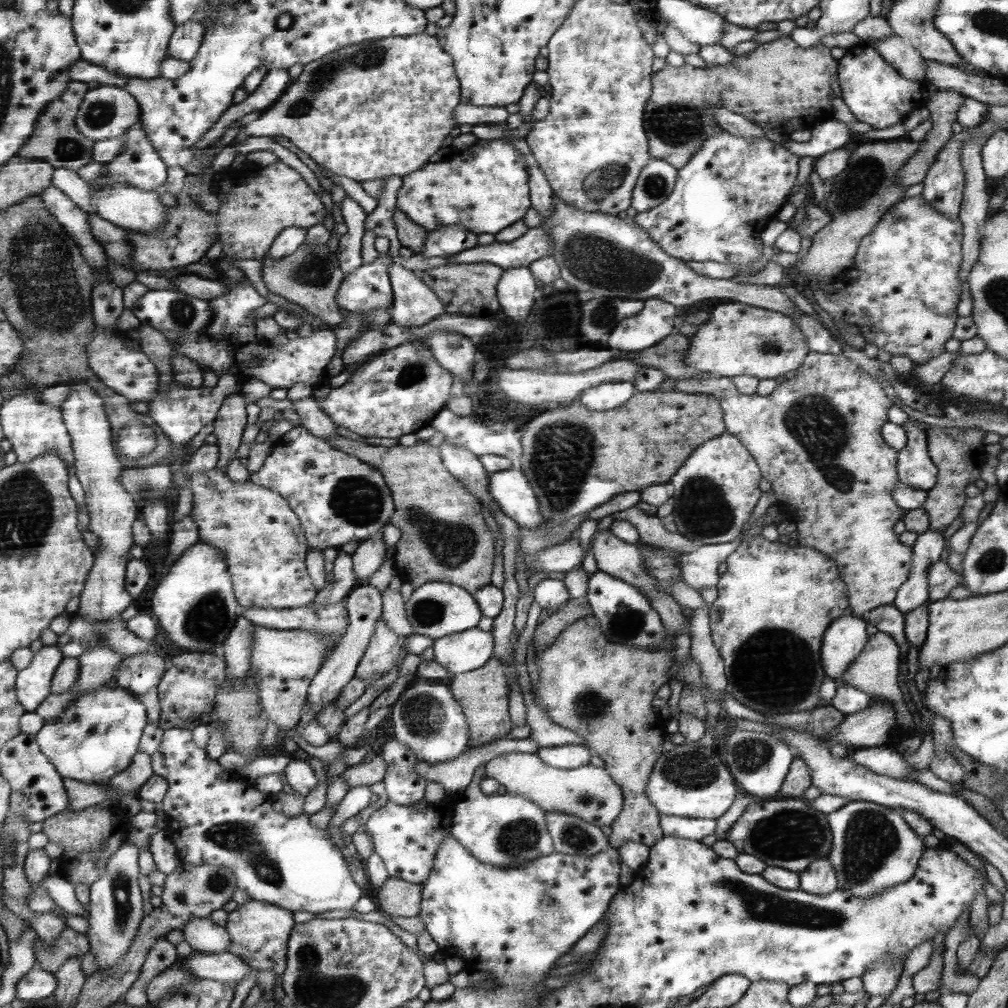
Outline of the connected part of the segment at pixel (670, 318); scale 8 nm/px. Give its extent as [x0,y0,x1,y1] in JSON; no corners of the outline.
[607,298,680,353]

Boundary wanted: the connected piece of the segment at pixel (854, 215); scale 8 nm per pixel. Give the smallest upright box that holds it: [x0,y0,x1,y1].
[795,140,921,280]

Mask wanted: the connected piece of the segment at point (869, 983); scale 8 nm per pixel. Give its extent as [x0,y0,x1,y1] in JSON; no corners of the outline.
[859,960,903,996]

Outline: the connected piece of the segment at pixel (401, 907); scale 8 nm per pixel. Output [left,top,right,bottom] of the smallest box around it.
[377,877,421,917]

